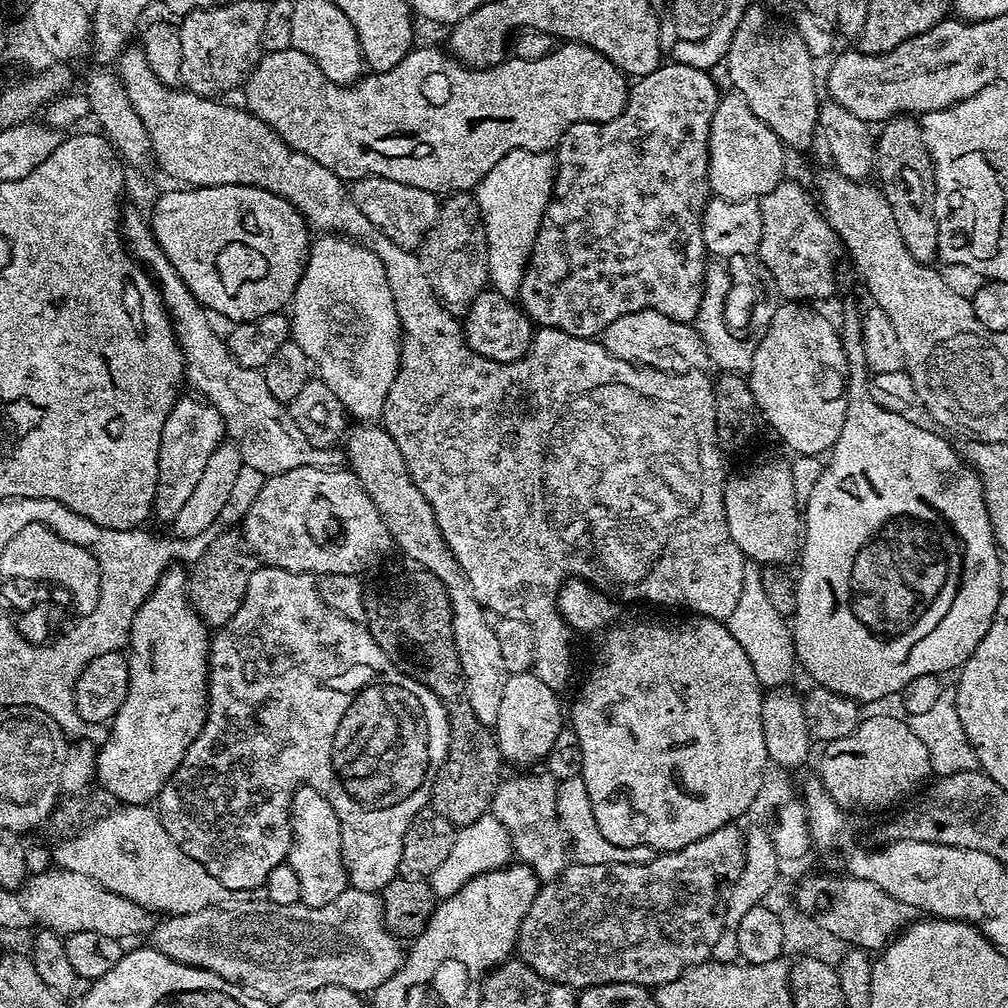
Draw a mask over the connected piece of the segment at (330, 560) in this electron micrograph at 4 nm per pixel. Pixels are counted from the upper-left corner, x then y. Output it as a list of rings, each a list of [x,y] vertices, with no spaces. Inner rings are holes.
[[[302,466],[298,470],[286,470],[277,476],[267,477],[263,481],[264,485],[256,492],[256,497],[252,500],[252,505],[248,508],[248,513],[244,516],[244,532],[242,531],[242,540],[245,545],[265,565],[290,570],[291,572],[317,572],[318,574],[342,574],[343,576],[356,576],[364,572],[384,551],[393,547],[394,541],[388,533],[388,528],[384,524],[384,519],[378,514],[370,494],[360,485],[360,480],[350,470],[341,470],[340,468],[315,468],[314,466]]]

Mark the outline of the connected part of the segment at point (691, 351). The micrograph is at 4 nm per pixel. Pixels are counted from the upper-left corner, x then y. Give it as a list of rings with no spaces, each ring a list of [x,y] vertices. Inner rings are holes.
[[[649,308],[614,318],[602,334],[602,343],[614,358],[663,372],[695,372],[707,369],[710,364],[708,347],[692,324],[674,322],[674,318],[666,318],[666,314],[658,314],[658,310]]]

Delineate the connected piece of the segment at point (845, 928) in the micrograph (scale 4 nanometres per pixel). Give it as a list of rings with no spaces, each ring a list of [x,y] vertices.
[[[847,874],[841,875],[841,880],[836,876],[814,875],[804,876],[796,885],[797,907],[852,948],[883,950],[918,919],[918,911],[914,906],[900,902],[898,898],[890,898],[890,894],[886,894],[886,890],[878,890],[874,882],[855,880]]]

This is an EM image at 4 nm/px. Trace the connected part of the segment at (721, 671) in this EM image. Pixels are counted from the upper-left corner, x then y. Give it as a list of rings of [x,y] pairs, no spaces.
[[[584,578],[565,580],[556,595],[556,605],[561,618],[573,633],[580,635],[581,632],[596,643],[596,661],[572,704],[570,720],[570,726],[578,734],[578,742],[582,745],[580,775],[586,782],[586,792],[590,794],[594,822],[598,822],[598,830],[602,830],[603,836],[609,842],[614,842],[614,846],[650,846],[657,854],[677,852],[682,850],[682,846],[690,846],[690,842],[698,842],[698,838],[706,838],[706,834],[714,834],[714,830],[739,821],[759,795],[758,786],[762,783],[764,768],[770,763],[766,754],[766,738],[762,738],[762,702],[765,693],[754,674],[754,666],[750,666],[750,658],[746,658],[746,650],[738,646],[738,638],[730,634],[725,621],[695,614],[685,615],[685,620],[651,620],[648,616],[627,616],[623,603],[603,591],[595,592],[588,584],[591,583]]]

